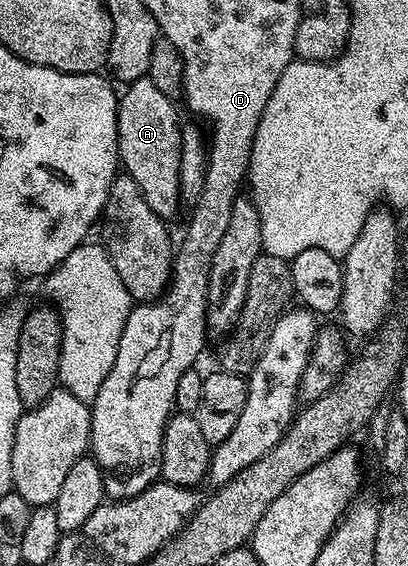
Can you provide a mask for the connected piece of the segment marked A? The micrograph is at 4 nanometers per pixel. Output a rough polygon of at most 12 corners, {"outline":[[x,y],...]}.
{"outline":[[146,76],[117,103],[117,153],[151,212],[172,220],[182,123]]}

